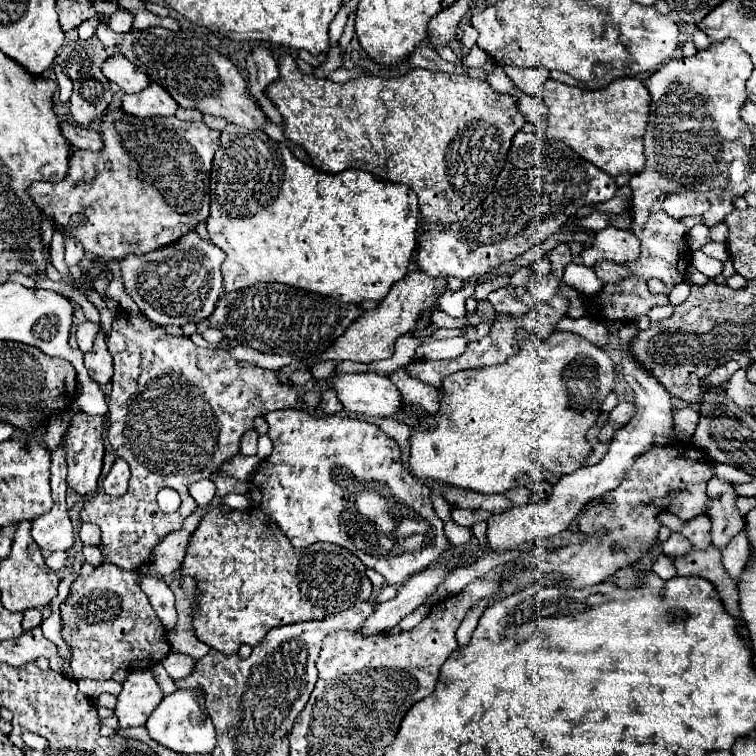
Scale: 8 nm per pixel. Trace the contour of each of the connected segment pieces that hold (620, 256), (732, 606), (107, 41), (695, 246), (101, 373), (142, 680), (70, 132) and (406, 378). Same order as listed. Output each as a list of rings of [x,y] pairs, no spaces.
[[[604,228],[600,230],[592,244],[584,248],[582,258],[586,266],[596,266],[602,260],[610,260],[616,264],[634,262],[640,256],[640,240],[630,230],[618,230],[618,228]]]
[[[710,546],[708,550],[692,548],[692,552],[686,554],[684,558],[678,558],[674,566],[678,570],[678,576],[700,576],[712,582],[714,588],[718,590],[718,596],[726,612],[742,622],[740,608],[738,608],[738,588],[736,588],[736,582],[730,578],[730,574],[726,572],[722,564],[722,554],[718,552],[718,548],[714,546]]]
[[[98,26],[96,28],[96,36],[104,46],[116,46],[118,44],[118,32],[110,30],[108,26]]]
[[[694,226],[688,234],[688,246],[692,250],[700,250],[704,244],[710,242],[710,228],[708,226]]]
[[[100,330],[98,336],[96,336],[96,340],[94,340],[94,348],[84,354],[84,366],[86,366],[88,374],[90,374],[90,378],[96,384],[100,384],[100,386],[108,384],[112,380],[112,372],[114,372],[112,370],[112,356],[110,356],[110,352],[106,348],[104,338],[106,336]]]
[[[130,672],[118,696],[114,714],[120,728],[144,726],[152,710],[162,702],[162,692],[150,672]]]
[[[62,122],[62,132],[66,140],[72,144],[72,148],[84,148],[90,152],[102,150],[102,136],[94,128],[78,128],[78,124],[66,124]]]
[[[398,368],[398,370],[390,372],[388,378],[396,384],[396,388],[400,390],[400,394],[404,396],[404,402],[408,406],[418,406],[418,408],[426,410],[428,414],[438,412],[438,406],[440,406],[438,388],[410,376],[410,372],[406,368]]]

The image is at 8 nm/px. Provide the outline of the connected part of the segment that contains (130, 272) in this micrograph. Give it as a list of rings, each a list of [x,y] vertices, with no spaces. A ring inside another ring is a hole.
[[[196,232],[178,240],[178,244],[170,244],[170,248],[146,256],[126,256],[126,260],[120,260],[126,294],[148,320],[160,326],[184,326],[206,320],[214,312],[222,292],[220,266],[224,256],[218,246],[202,240]]]

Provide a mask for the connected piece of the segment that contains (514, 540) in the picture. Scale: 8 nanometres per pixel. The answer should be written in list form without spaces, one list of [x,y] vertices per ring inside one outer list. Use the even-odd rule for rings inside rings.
[[[626,324],[618,330],[620,346],[622,346],[622,372],[624,372],[626,382],[634,390],[634,406],[636,406],[634,418],[628,424],[624,424],[622,428],[618,428],[618,432],[614,434],[614,438],[608,446],[606,456],[596,466],[578,468],[570,476],[564,476],[562,480],[558,480],[554,484],[554,490],[552,490],[548,502],[540,502],[540,504],[530,502],[526,506],[514,506],[508,512],[492,514],[488,518],[488,544],[494,552],[512,550],[524,542],[550,538],[550,536],[564,532],[576,520],[580,508],[584,508],[590,500],[618,488],[618,484],[622,482],[626,472],[632,468],[636,458],[642,456],[642,452],[648,452],[650,448],[654,448],[654,444],[664,444],[664,442],[676,438],[674,430],[672,430],[670,394],[666,392],[666,388],[662,388],[662,384],[654,376],[650,376],[644,368],[640,368],[640,364],[636,364],[636,360],[630,354],[630,340],[636,332],[638,332],[638,328],[634,324]]]

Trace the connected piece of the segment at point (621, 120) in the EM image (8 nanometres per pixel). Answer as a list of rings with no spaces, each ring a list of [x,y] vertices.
[[[548,78],[544,82],[542,100],[548,106],[546,136],[550,140],[568,144],[576,154],[610,176],[644,170],[646,158],[642,138],[646,134],[652,98],[640,80],[622,78],[602,90],[580,90]]]

